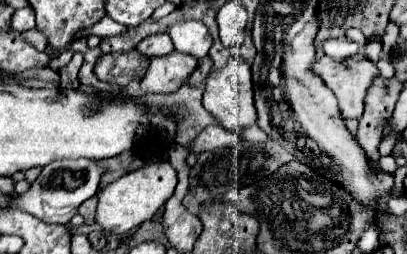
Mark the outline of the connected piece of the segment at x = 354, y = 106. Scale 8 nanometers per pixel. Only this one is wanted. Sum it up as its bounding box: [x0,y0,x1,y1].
[312,52,378,118]

